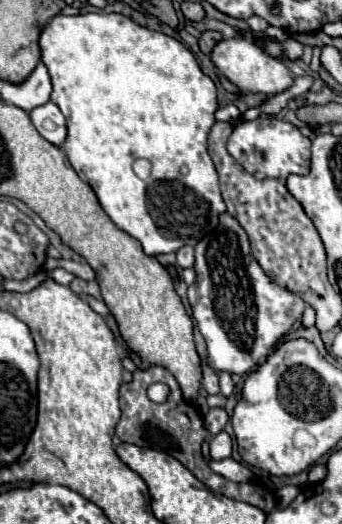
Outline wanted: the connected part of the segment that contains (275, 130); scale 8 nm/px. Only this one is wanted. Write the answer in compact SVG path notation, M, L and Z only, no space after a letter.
M262 116L250 122L238 122L228 138L230 156L256 178L276 178L286 180L288 174L308 174L310 172L310 140L300 134L300 130L276 116Z

